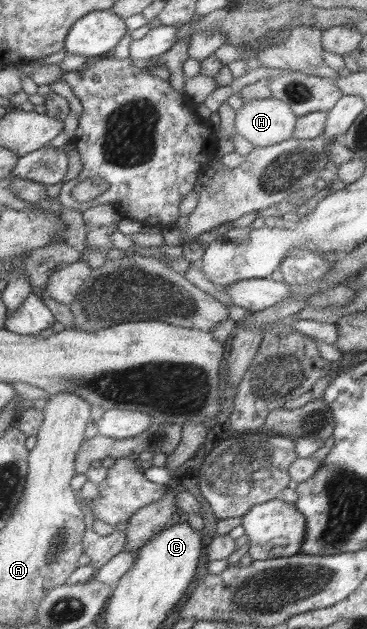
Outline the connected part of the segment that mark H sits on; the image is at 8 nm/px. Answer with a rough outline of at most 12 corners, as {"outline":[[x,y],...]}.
{"outline":[[272,98],[243,104],[234,133],[254,148],[289,139],[297,116]]}

